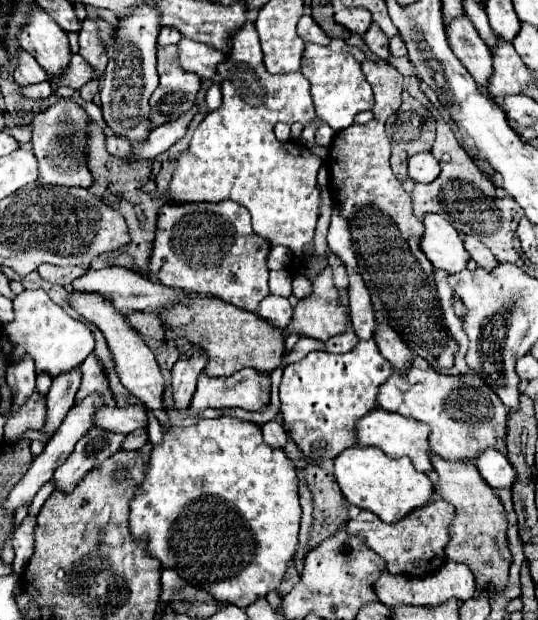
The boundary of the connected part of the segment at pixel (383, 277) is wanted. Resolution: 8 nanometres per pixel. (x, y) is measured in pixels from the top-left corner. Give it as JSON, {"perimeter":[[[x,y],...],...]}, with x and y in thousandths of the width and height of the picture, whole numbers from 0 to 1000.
{"perimeter":[[[677,95],[673,98],[673,118],[680,121],[680,131],[688,134],[695,147],[695,192],[677,202],[651,202],[636,208],[632,215],[621,218],[617,234],[610,240],[610,256],[606,269],[613,279],[613,311],[621,324],[632,331],[632,347],[647,353],[651,360],[651,376],[654,376],[654,395],[665,421],[665,434],[673,440],[673,450],[688,469],[691,492],[699,498],[699,511],[706,518],[717,518],[743,537],[747,550],[784,579],[799,585],[803,595],[836,595],[844,589],[844,566],[848,553],[836,547],[822,505],[814,495],[814,479],[810,479],[810,460],[803,450],[803,424],[792,418],[792,411],[781,405],[781,376],[784,376],[784,356],[766,344],[766,321],[743,298],[743,292],[732,285],[725,273],[725,224],[714,215],[714,198],[717,192],[740,179],[743,173],[743,150],[747,150],[747,121],[721,105],[717,98],[691,98]]]}

